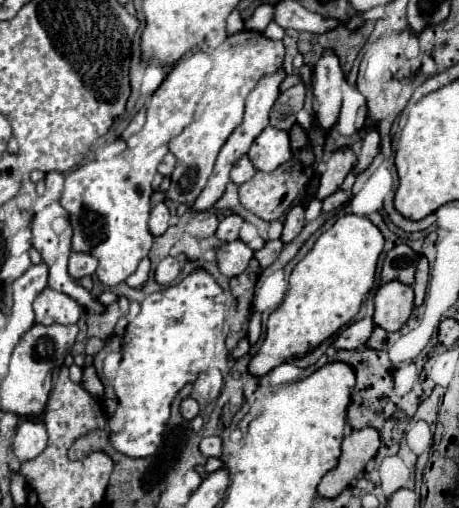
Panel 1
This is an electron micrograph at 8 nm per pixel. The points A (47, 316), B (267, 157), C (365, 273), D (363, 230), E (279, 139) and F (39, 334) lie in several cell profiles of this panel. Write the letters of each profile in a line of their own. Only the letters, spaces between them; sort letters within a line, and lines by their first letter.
A
B E
C D
F

